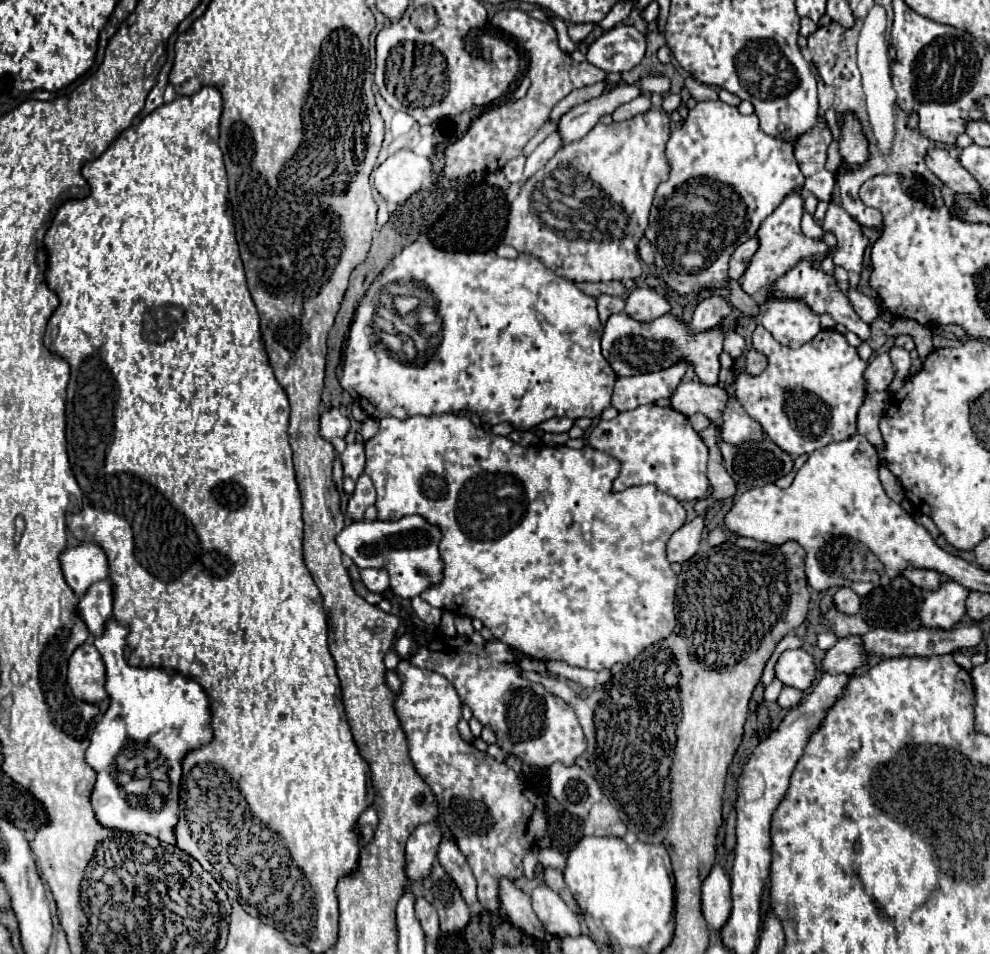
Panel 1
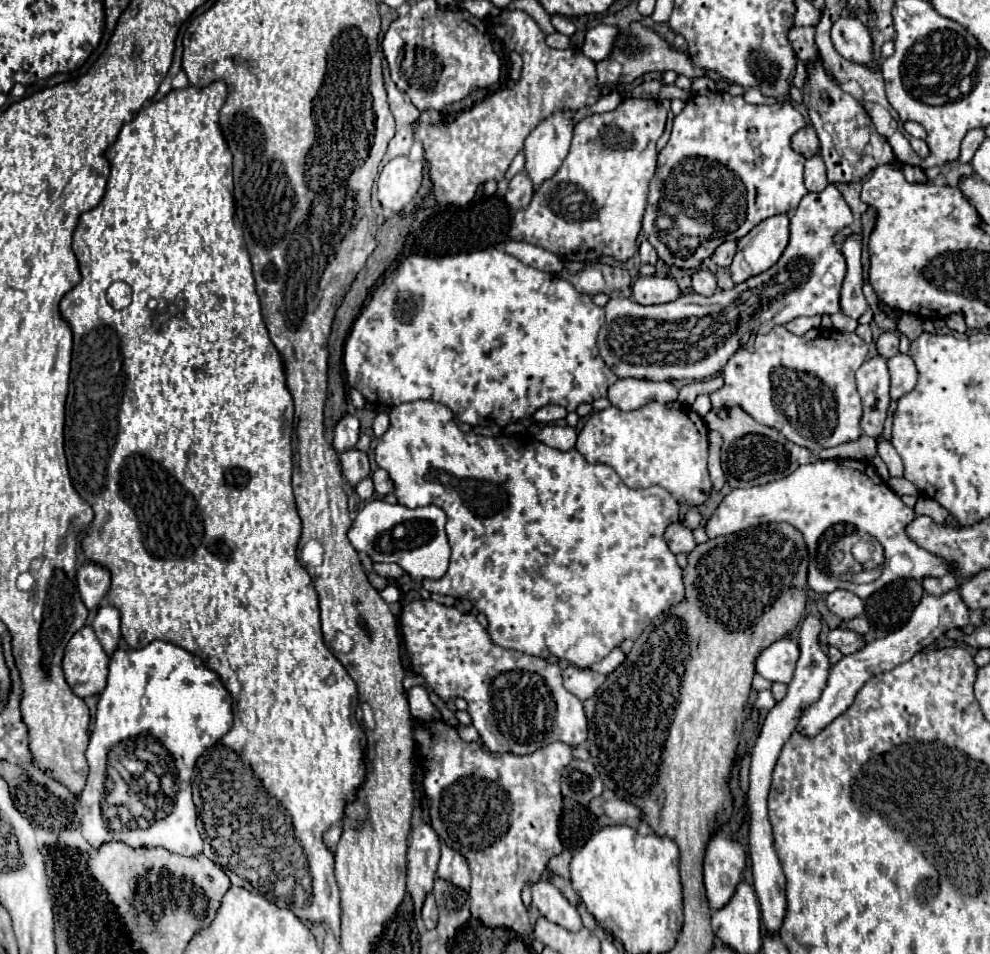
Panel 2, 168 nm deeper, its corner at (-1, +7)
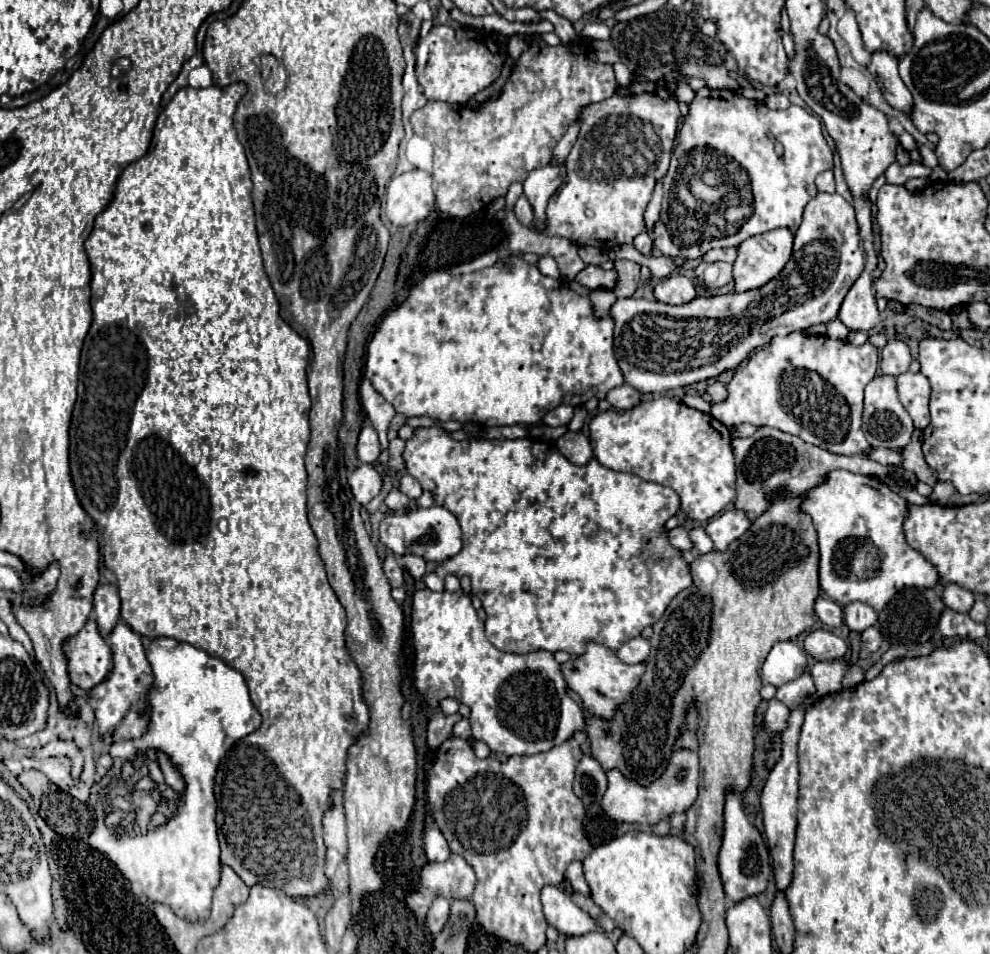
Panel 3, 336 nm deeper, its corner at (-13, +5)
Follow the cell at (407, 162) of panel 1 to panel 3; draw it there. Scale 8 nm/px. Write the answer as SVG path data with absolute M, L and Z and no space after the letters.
M420 169L396 175L386 187L386 215L394 225L410 227L434 209L432 175Z

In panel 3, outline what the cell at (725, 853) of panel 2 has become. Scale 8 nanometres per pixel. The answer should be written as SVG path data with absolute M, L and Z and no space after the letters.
M728 793L726 795L726 809L724 809L724 835L722 835L722 847L718 853L718 871L722 877L724 893L734 903L758 895L766 889L768 877L770 877L770 861L768 861L768 849L760 837L760 831L754 829L748 821L748 817L742 811L742 801L738 795Z

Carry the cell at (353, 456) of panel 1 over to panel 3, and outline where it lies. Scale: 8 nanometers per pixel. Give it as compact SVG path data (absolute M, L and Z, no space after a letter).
M360 463L350 475L348 483L352 487L352 493L360 505L368 505L382 487L382 475L376 471L372 463Z

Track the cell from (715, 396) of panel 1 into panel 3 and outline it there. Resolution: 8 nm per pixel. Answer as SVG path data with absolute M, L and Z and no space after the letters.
M758 427L758 431L752 437L738 439L732 443L734 457L736 457L736 501L734 505L738 509L744 509L750 519L760 517L768 507L772 505L770 495L776 495L778 499L796 499L804 495L808 489L818 485L822 481L822 475L834 469L846 469L852 473L872 475L880 477L882 483L892 487L898 495L902 495L912 505L926 505L928 499L924 495L918 495L916 491L916 475L910 471L904 471L902 467L884 467L868 457L862 455L836 455L826 449L820 449L816 445L810 445L802 441L796 435L788 435L784 431L778 431L774 427Z

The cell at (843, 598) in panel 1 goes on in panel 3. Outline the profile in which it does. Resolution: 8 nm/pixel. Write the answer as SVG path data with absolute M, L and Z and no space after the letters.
M852 601L844 607L844 621L852 631L864 631L878 621L878 615L872 607L862 601Z

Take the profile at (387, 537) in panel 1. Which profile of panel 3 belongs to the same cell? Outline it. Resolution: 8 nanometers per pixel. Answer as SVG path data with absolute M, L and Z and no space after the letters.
M416 507L416 509L406 509L404 513L388 515L382 519L378 531L380 531L380 543L396 557L416 555L416 557L422 557L424 561L442 563L458 555L462 549L460 523L446 507L428 507L428 509Z

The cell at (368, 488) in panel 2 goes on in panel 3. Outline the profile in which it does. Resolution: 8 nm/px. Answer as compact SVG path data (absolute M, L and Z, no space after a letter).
M394 487L394 489L384 497L384 503L386 503L390 509L400 511L400 509L406 509L406 507L408 507L410 499L408 499L404 493L400 493L398 487Z

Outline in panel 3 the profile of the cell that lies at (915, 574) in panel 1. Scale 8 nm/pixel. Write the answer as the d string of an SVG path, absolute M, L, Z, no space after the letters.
M954 583L944 585L942 599L944 599L944 605L954 609L954 611L968 611L974 603L974 595L968 589L964 589L960 585L954 585Z

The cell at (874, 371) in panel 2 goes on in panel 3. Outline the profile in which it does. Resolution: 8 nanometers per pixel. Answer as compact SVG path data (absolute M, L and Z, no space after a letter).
M876 375L868 385L866 385L866 397L864 397L864 421L862 421L862 431L866 439L870 441L872 447L886 447L886 449L898 449L904 447L910 441L912 435L912 419L908 411L904 411L898 391L896 391L896 377L892 375Z

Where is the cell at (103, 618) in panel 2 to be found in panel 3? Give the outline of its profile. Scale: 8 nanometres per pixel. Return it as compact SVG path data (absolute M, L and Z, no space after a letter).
M118 623L108 635L108 643L114 655L114 669L106 681L102 681L88 693L88 703L94 707L100 735L106 735L104 741L114 743L120 739L140 737L146 731L148 721L144 715L140 715L140 711L146 707L144 693L152 687L152 669L146 661L140 635L136 635L128 625Z

